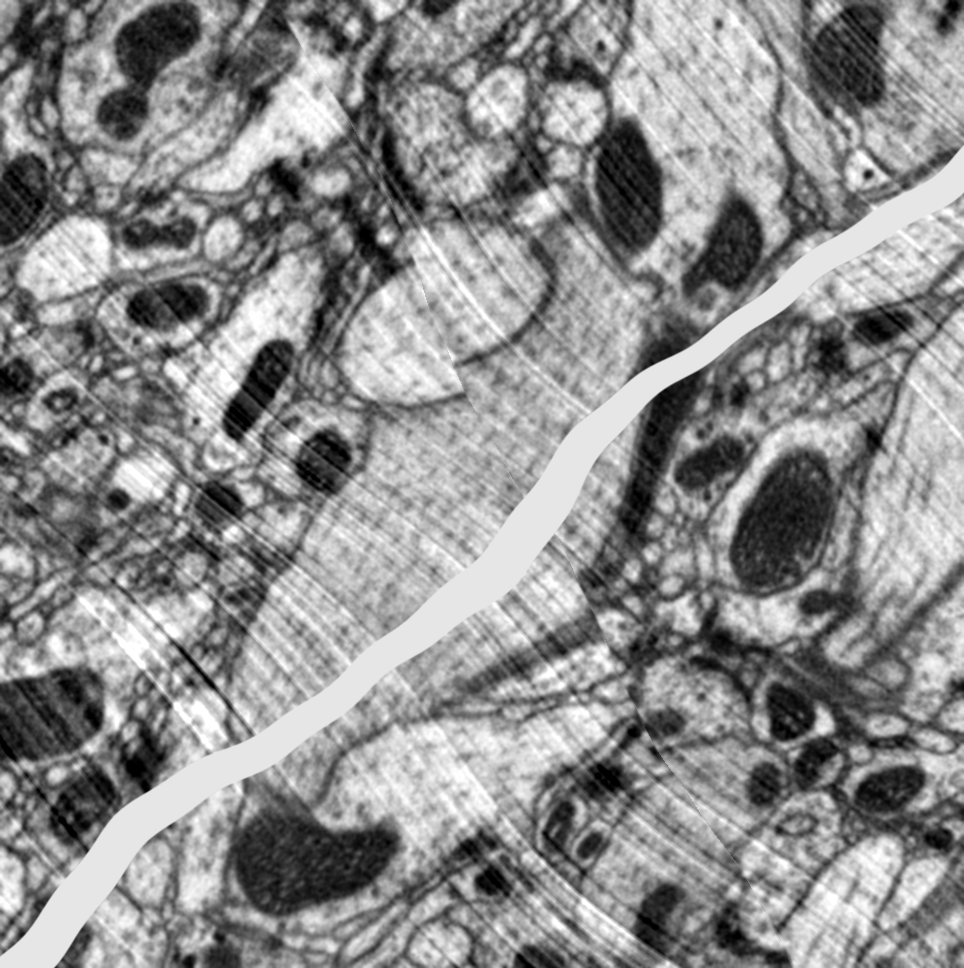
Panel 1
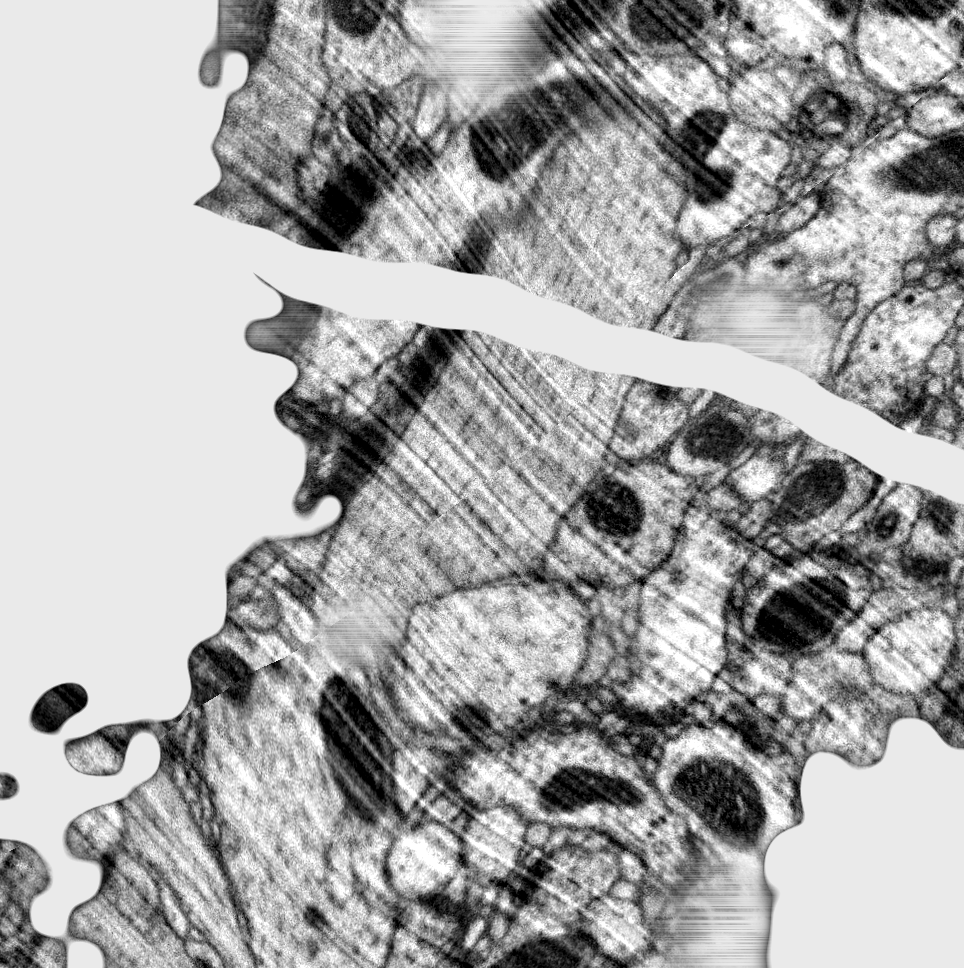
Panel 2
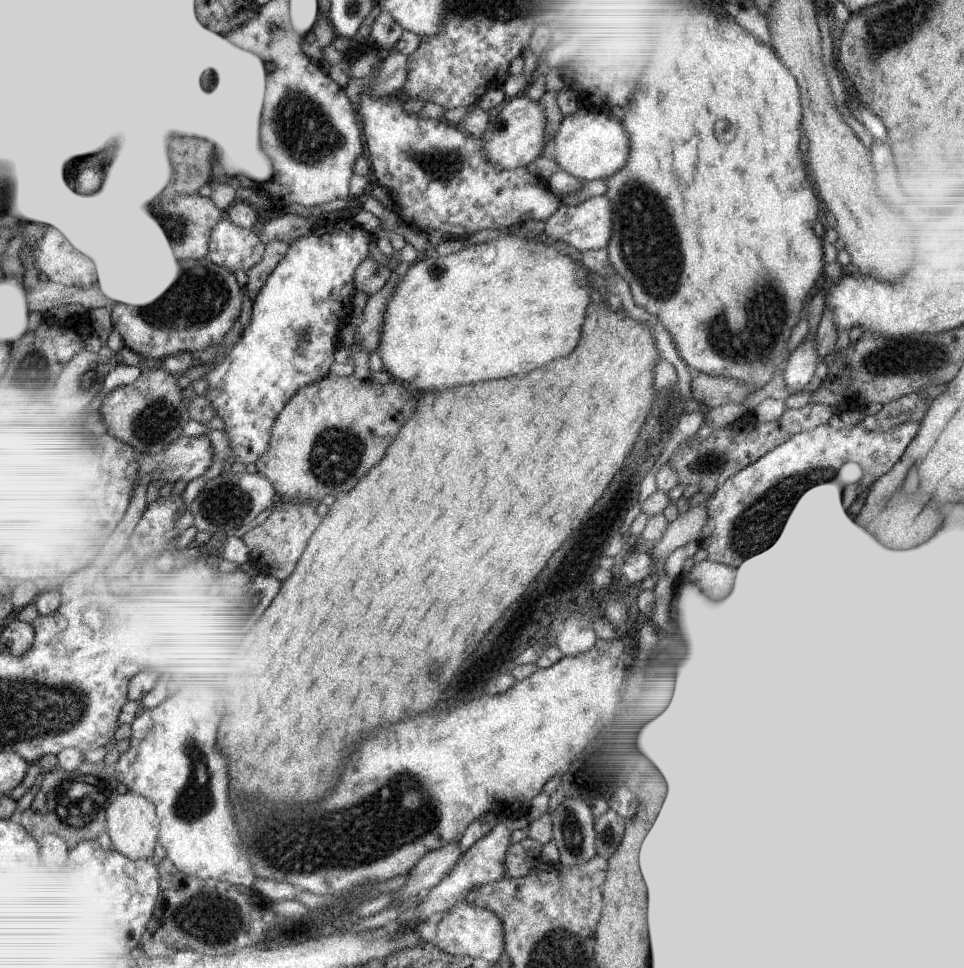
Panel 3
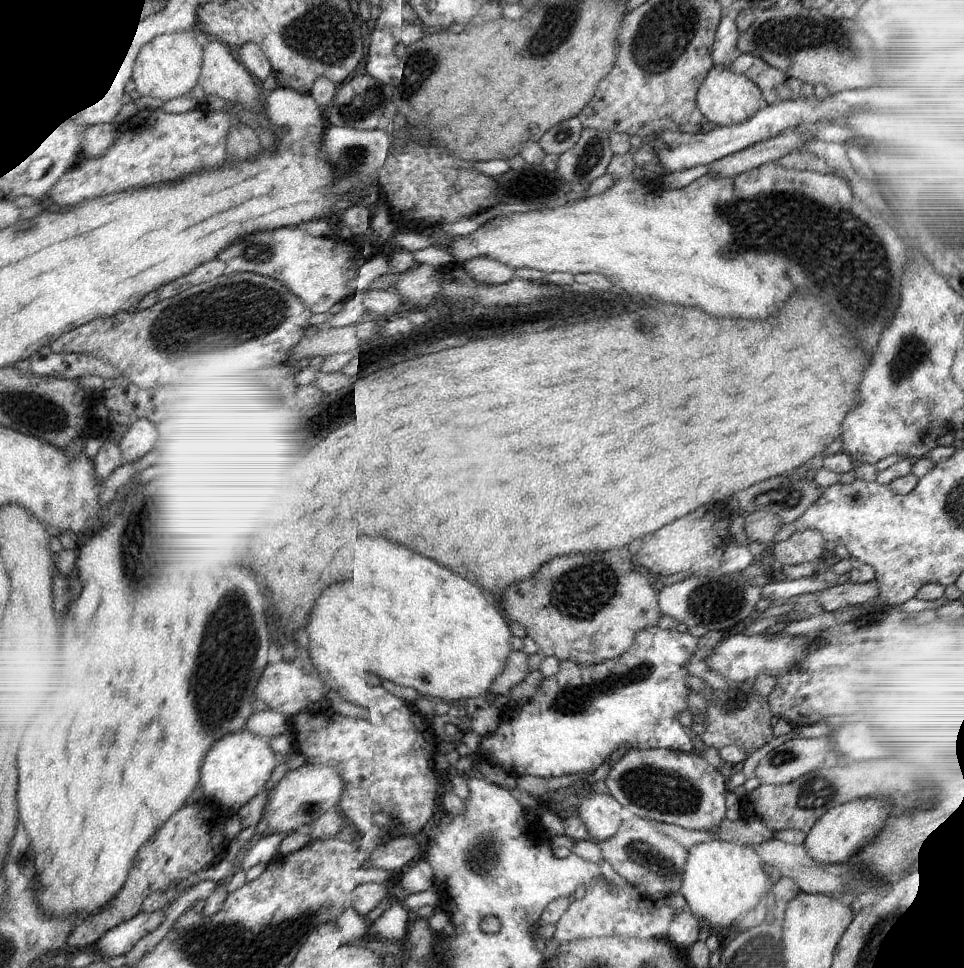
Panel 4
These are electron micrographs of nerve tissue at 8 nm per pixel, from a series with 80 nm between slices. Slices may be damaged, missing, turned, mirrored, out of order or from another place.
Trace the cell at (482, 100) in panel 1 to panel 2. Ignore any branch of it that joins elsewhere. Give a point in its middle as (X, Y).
(491, 841)

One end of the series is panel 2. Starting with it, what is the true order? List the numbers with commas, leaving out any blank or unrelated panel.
2, 3, 4, 1

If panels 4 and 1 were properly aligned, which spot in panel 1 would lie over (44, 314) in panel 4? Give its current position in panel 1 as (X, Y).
(928, 407)

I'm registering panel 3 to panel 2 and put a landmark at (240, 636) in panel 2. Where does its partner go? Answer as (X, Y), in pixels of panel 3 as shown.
(725, 376)

